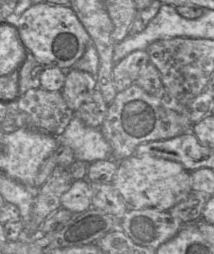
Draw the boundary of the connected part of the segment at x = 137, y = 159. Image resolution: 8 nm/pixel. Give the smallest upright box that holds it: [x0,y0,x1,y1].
[111,154,192,211]

